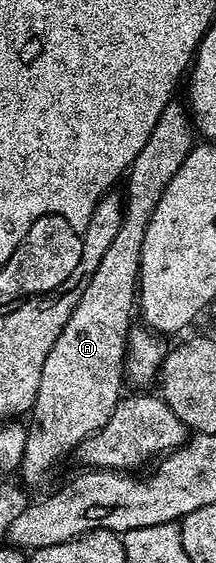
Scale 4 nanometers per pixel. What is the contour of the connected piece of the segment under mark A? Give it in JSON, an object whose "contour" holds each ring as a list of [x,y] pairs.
{"contour":[[[174,100],[159,112],[159,120],[154,130],[143,144],[143,152],[135,156],[135,160],[127,171],[125,194],[123,198],[123,213],[119,236],[111,240],[103,260],[99,260],[99,268],[95,268],[95,276],[87,284],[83,296],[79,296],[79,304],[75,312],[71,312],[71,320],[63,332],[59,332],[59,340],[55,340],[51,352],[47,352],[47,361],[43,364],[43,376],[39,376],[39,392],[35,396],[35,404],[31,411],[33,423],[28,423],[27,444],[21,457],[19,474],[25,477],[29,486],[37,486],[57,466],[60,458],[74,453],[79,443],[87,440],[97,430],[102,430],[115,412],[118,402],[123,397],[121,378],[123,382],[123,359],[127,353],[127,341],[131,333],[129,317],[134,317],[135,303],[139,298],[139,275],[141,273],[141,253],[143,252],[143,236],[147,232],[147,224],[159,204],[159,196],[163,196],[163,188],[171,184],[171,176],[179,172],[183,160],[187,160],[195,145],[195,127],[186,103]]]}

